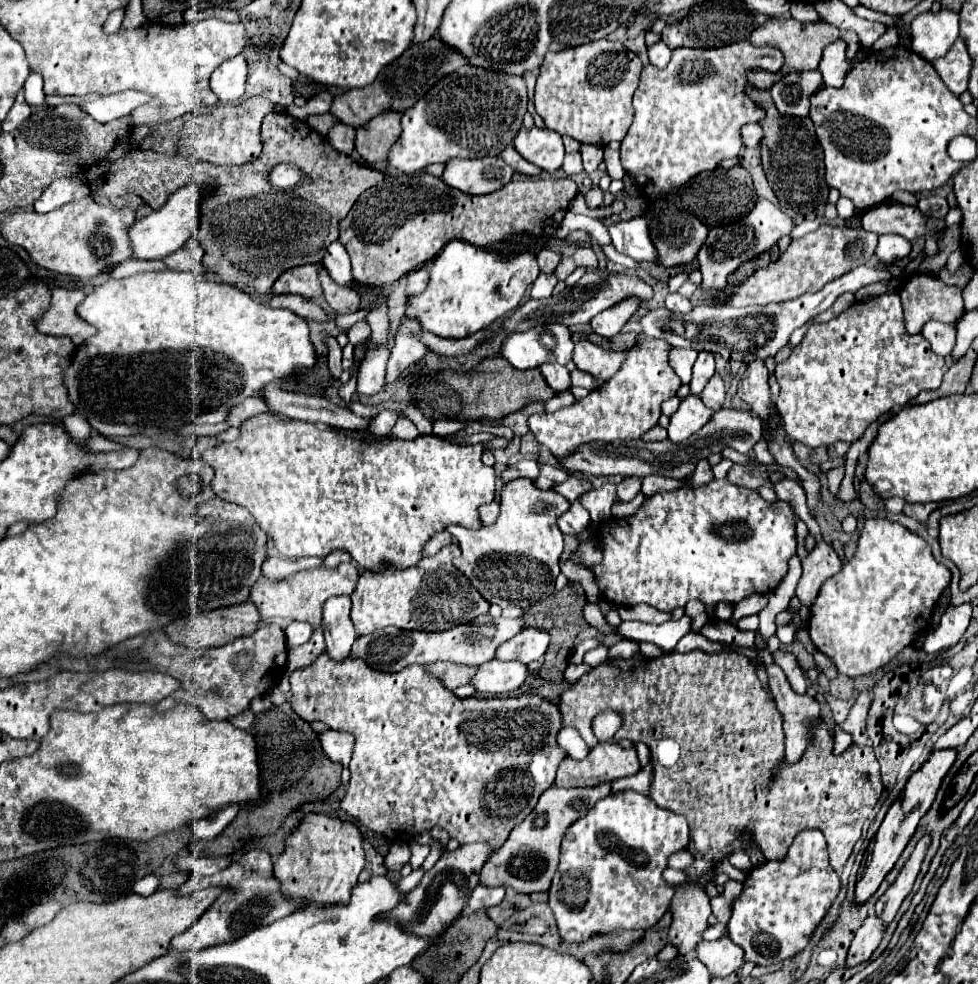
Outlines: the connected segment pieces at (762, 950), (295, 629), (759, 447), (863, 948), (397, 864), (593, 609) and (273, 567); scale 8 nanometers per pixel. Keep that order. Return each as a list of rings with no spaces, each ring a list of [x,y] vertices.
[[[819,828],[803,830],[795,836],[783,860],[767,860],[747,874],[743,892],[733,902],[727,934],[745,950],[745,960],[757,966],[781,964],[807,946],[813,928],[829,910],[839,888],[841,882],[829,864],[823,832]]]
[[[293,620],[289,622],[289,626],[285,628],[285,638],[287,638],[287,646],[289,648],[297,648],[305,642],[309,642],[309,638],[313,636],[315,628],[311,622],[305,620]]]
[[[761,436],[759,444],[755,444],[753,456],[759,462],[773,462],[773,456],[771,456],[771,450],[769,450],[769,444],[767,444],[767,436]]]
[[[869,916],[863,922],[863,926],[857,930],[857,934],[851,942],[845,966],[853,968],[853,966],[859,966],[865,960],[869,960],[871,954],[877,950],[881,938],[883,938],[883,924],[875,916]]]
[[[397,842],[389,848],[389,854],[385,856],[385,866],[389,870],[401,870],[409,862],[409,846],[403,842]]]
[[[587,602],[585,604],[585,610],[583,610],[585,614],[585,620],[591,624],[591,626],[595,626],[595,628],[599,628],[599,630],[603,630],[603,632],[613,632],[613,626],[609,626],[607,622],[605,622],[605,618],[603,618],[603,614],[601,614],[601,608],[599,608],[599,602]]]
[[[267,558],[263,562],[263,576],[267,578],[287,578],[299,570],[317,568],[323,564],[323,558],[301,558],[301,560],[289,560],[289,558]]]

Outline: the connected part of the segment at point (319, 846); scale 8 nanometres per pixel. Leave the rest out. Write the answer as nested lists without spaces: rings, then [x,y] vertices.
[[[307,812],[285,836],[285,848],[275,860],[275,876],[283,882],[283,892],[291,898],[305,898],[309,904],[345,904],[363,866],[363,834],[355,824],[339,816]]]

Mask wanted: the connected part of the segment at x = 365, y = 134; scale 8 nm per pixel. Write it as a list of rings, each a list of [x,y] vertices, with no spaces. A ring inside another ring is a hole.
[[[381,112],[371,122],[355,130],[355,148],[365,162],[385,160],[391,144],[401,134],[401,114],[399,112]]]

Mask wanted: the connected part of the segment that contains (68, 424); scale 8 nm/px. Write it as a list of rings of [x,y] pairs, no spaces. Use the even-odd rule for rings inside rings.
[[[77,414],[67,416],[67,418],[63,420],[63,426],[65,426],[67,434],[71,436],[71,440],[77,442],[77,444],[83,444],[83,442],[89,438],[89,434],[91,434],[91,426],[87,424],[87,420],[83,420],[83,418],[77,416]]]

